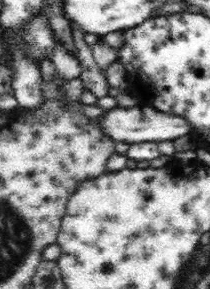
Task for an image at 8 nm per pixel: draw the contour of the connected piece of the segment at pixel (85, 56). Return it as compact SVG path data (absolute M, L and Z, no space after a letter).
M74 22L71 27L71 41L75 45L75 58L78 59L81 67L81 74L78 76L83 82L84 91L101 98L108 96L108 89L110 88L105 79L105 72L102 72L93 56L93 49L85 40L86 31L81 28L79 23Z

